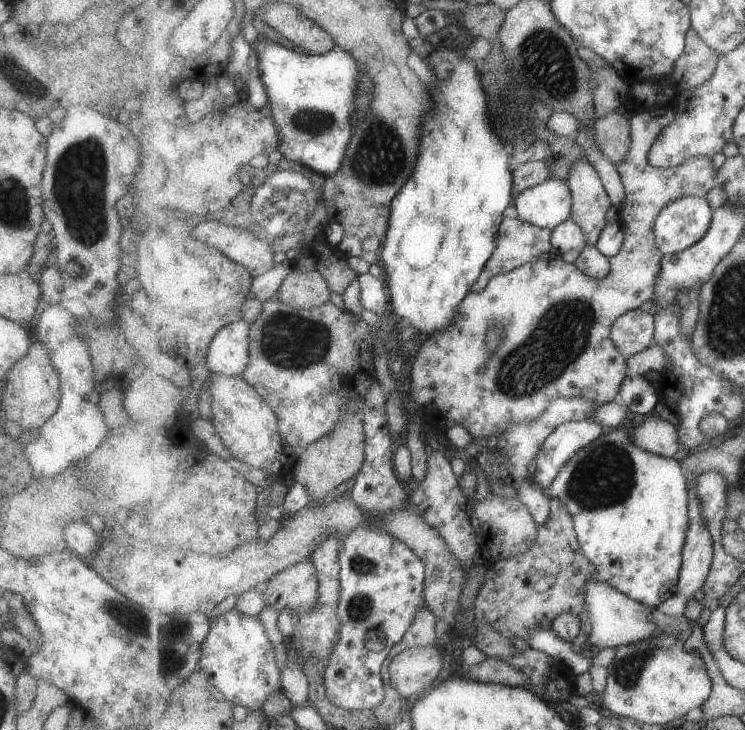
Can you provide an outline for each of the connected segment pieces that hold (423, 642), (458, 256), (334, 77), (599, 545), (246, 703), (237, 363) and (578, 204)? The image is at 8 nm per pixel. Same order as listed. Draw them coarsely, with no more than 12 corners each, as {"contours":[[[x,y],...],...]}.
{"contours":[[[427,604],[417,621],[391,648],[381,678],[389,685],[389,666],[401,652],[438,643],[432,629],[434,612]],[[464,50],[393,199],[390,302],[449,330],[498,246],[509,154]],[[260,36],[280,152],[343,167],[355,84],[349,51],[301,54]],[[621,426],[551,488],[602,581],[649,608],[677,591],[680,462]],[[211,618],[199,670],[250,710],[282,686],[265,622]],[[249,322],[222,328],[210,342],[207,367],[221,376],[249,368]],[[586,154],[573,159],[573,214],[589,245],[607,226],[612,201]]]}

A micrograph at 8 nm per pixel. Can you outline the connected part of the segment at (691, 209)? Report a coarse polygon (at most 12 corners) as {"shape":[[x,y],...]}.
{"shape":[[688,195],[656,217],[662,254],[680,254],[711,229],[713,208]]}

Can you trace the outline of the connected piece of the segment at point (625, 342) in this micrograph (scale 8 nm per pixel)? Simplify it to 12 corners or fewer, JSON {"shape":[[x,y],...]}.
{"shape":[[654,312],[616,321],[611,338],[626,360],[655,346]]}

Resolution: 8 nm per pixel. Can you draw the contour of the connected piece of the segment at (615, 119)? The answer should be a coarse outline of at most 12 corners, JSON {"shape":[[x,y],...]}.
{"shape":[[616,110],[596,120],[596,140],[613,164],[626,162],[632,124]]}

